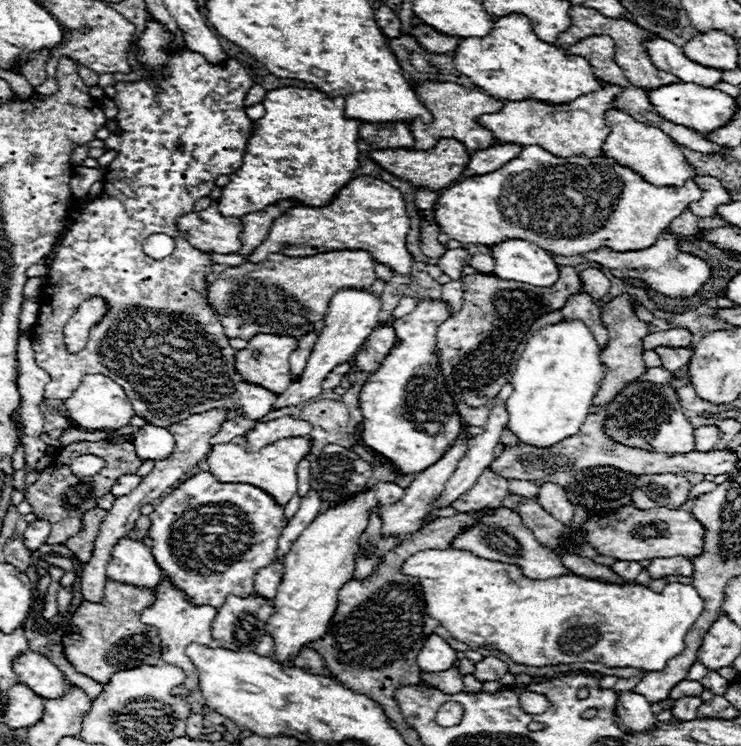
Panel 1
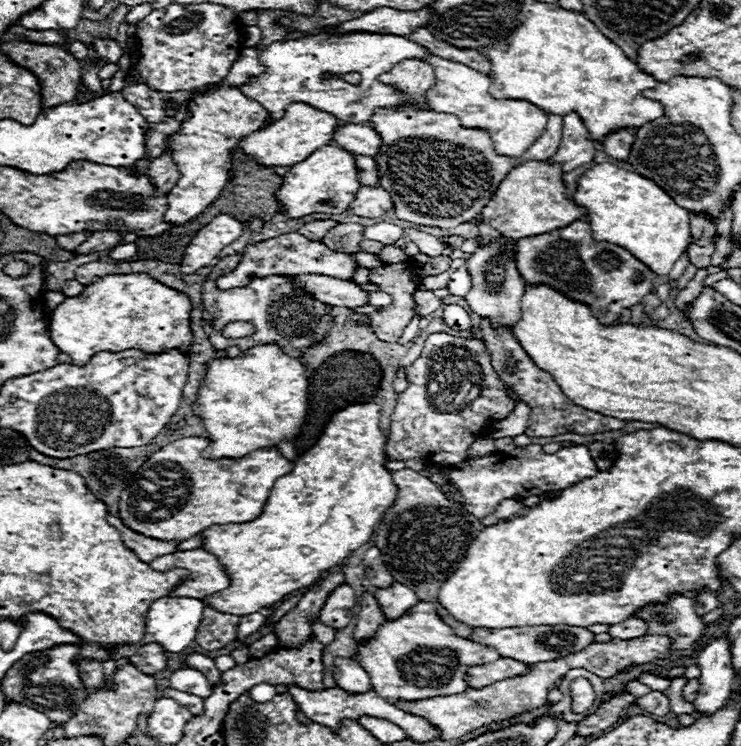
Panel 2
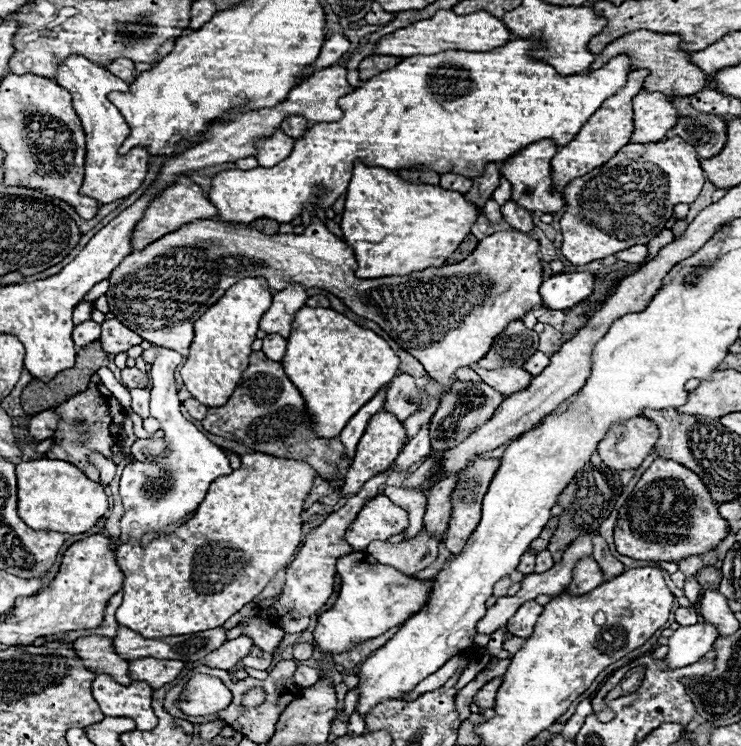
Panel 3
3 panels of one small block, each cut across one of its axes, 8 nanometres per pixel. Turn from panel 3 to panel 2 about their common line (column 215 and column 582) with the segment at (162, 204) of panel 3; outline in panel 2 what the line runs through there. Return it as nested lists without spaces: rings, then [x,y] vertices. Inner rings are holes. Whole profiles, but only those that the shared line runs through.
[[[518,164],[510,170],[510,176],[502,180],[490,204],[482,208],[482,220],[492,224],[506,238],[526,238],[534,234],[544,234],[580,220],[586,214],[586,208],[580,208],[572,202],[562,176],[564,172],[558,164]]]

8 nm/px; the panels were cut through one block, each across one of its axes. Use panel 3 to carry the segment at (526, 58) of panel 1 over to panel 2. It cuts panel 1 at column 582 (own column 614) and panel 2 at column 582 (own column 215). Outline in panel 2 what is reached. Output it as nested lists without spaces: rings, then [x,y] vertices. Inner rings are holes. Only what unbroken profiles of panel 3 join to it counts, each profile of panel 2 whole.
[[[610,162],[596,164],[578,180],[574,202],[588,208],[586,220],[594,240],[622,244],[622,248],[634,252],[658,276],[666,276],[688,246],[690,212],[680,208],[658,184],[636,172],[628,172]]]

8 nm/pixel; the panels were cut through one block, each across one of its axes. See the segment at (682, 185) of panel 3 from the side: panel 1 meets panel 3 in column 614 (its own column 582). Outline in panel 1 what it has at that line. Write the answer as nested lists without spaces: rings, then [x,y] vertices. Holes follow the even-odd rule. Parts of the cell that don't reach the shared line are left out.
[[[526,146],[518,158],[510,160],[500,170],[474,178],[470,176],[440,190],[434,206],[434,220],[440,232],[462,244],[492,246],[502,240],[520,238],[530,240],[552,254],[576,256],[592,252],[600,246],[608,246],[616,252],[650,248],[656,238],[672,224],[672,220],[696,200],[700,200],[700,188],[696,186],[694,178],[686,180],[684,186],[654,186],[632,168],[620,166],[614,158],[558,158],[540,146]]]

